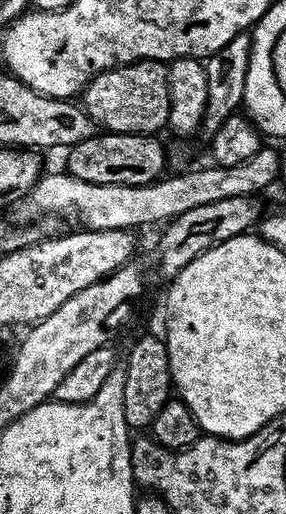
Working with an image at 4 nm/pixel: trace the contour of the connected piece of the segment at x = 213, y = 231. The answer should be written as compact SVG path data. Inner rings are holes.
M230 197L225 200L202 204L180 213L164 227L158 242L158 268L165 280L175 278L178 272L192 259L196 259L203 251L221 243L222 240L233 239L234 236L251 231L259 221L260 211L253 197Z

